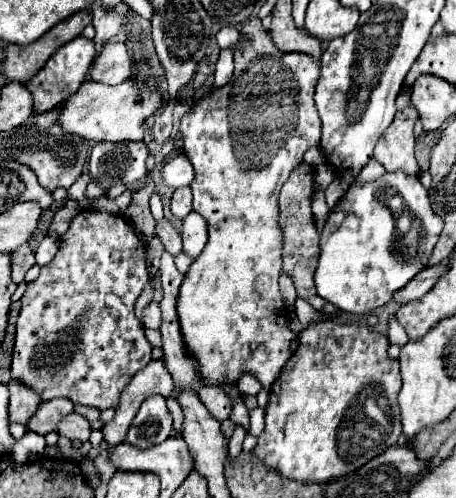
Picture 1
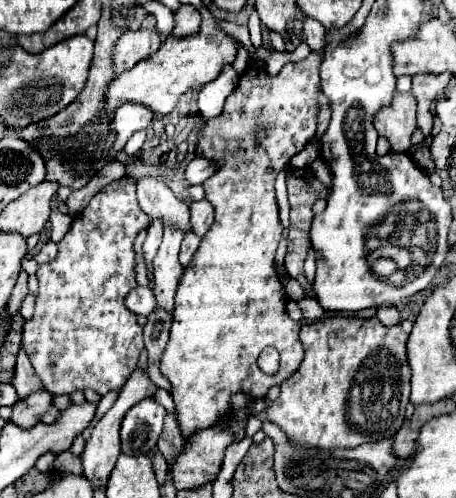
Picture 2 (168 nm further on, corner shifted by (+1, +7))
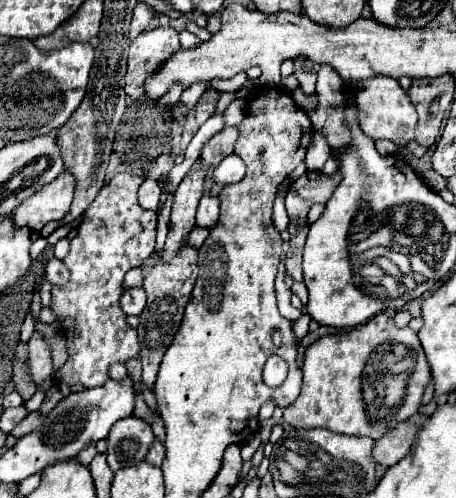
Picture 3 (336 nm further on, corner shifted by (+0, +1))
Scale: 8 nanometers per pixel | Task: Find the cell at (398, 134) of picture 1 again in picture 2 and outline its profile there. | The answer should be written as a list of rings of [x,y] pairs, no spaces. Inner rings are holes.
[[[395,92],[391,104],[373,116],[375,130],[391,142],[393,152],[407,152],[411,146],[409,140],[417,128],[415,106],[417,102],[411,92]]]

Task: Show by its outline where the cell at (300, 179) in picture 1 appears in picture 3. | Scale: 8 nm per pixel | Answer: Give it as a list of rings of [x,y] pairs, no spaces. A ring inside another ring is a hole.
[[[306,172],[300,180],[294,180],[288,194],[286,194],[286,210],[290,214],[290,254],[286,256],[286,272],[296,280],[302,282],[302,248],[308,236],[306,214],[312,204],[328,202],[334,194],[336,186],[340,184],[340,172],[332,176],[324,176],[322,172]]]

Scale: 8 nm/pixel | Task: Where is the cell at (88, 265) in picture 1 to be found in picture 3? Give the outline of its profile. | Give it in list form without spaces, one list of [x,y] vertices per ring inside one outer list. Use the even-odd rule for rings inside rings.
[[[116,174],[112,180],[106,182],[106,186],[98,192],[92,206],[82,214],[82,224],[78,226],[78,234],[70,240],[70,252],[64,258],[64,264],[70,272],[70,280],[64,286],[52,286],[52,302],[50,310],[54,312],[60,328],[66,332],[66,350],[68,360],[66,364],[56,370],[52,376],[56,382],[62,382],[66,386],[84,384],[86,388],[102,386],[110,380],[110,366],[116,362],[126,364],[132,358],[140,356],[140,344],[138,334],[132,326],[126,322],[126,314],[120,310],[120,298],[124,294],[124,276],[130,268],[140,266],[154,250],[154,238],[156,238],[156,212],[140,208],[136,200],[138,186],[142,184],[144,176],[134,174]]]

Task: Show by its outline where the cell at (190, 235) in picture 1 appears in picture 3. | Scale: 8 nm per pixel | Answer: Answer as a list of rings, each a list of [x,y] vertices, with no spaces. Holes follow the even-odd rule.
[[[204,194],[198,204],[198,212],[196,212],[196,226],[212,228],[218,222],[218,206],[220,206],[218,198]]]

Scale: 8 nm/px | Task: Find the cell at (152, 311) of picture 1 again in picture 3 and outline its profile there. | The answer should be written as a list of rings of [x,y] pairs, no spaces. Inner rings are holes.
[[[128,288],[124,292],[124,296],[120,298],[120,306],[126,314],[134,314],[140,316],[144,306],[146,306],[146,294],[142,288]]]

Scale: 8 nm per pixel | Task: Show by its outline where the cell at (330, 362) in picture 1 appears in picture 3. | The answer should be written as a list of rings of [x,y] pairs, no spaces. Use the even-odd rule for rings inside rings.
[[[376,314],[364,326],[340,334],[326,334],[304,350],[304,382],[294,404],[284,408],[282,420],[294,428],[324,428],[336,434],[382,438],[396,424],[408,420],[420,408],[420,398],[430,380],[430,366],[414,330],[396,328],[388,314]]]

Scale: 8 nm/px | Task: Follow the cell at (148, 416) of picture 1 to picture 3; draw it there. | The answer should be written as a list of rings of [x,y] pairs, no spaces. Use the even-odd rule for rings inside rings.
[[[128,416],[116,422],[108,434],[108,464],[116,472],[124,466],[142,462],[154,444],[156,436],[150,424],[142,418]]]

